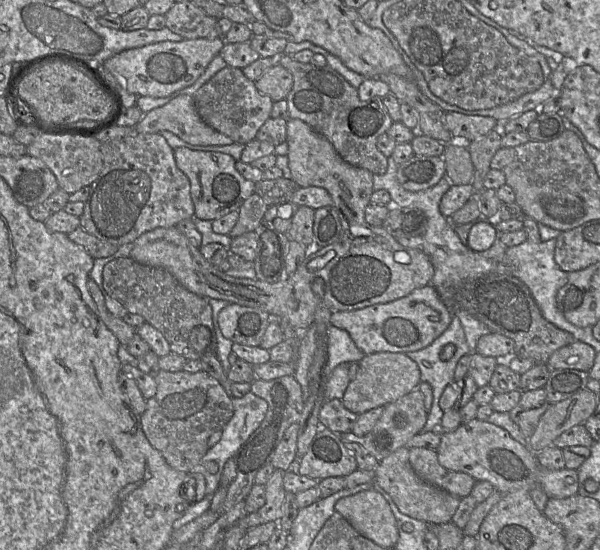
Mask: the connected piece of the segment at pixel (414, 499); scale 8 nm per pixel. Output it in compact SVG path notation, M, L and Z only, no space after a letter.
M401 447L378 461L374 469L374 481L390 495L403 514L432 525L449 523L459 506L461 498L419 478L409 462L409 450L408 447Z

